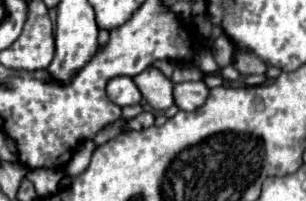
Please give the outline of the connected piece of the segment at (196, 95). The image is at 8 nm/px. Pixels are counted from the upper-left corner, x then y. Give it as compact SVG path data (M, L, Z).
M204 81L174 83L174 101L182 111L194 111L206 101L208 91L210 89L204 85Z

